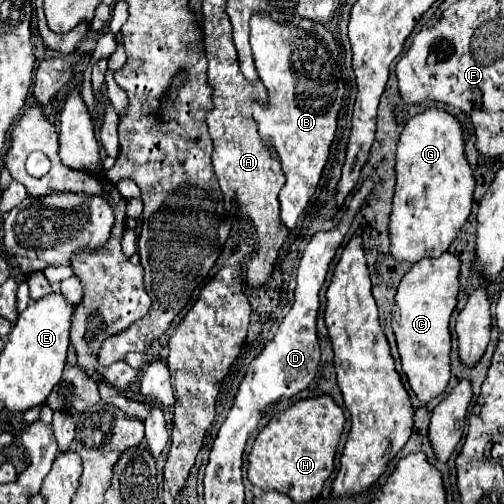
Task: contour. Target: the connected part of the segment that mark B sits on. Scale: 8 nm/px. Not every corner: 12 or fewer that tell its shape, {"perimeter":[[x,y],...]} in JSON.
{"perimeter":[[300,15],[250,19],[294,229],[330,155],[350,45]]}

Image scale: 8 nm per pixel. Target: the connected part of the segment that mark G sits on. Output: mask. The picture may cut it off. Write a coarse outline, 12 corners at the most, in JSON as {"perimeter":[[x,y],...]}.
{"perimeter":[[412,117],[396,147],[390,253],[440,257],[472,209],[462,125]]}

